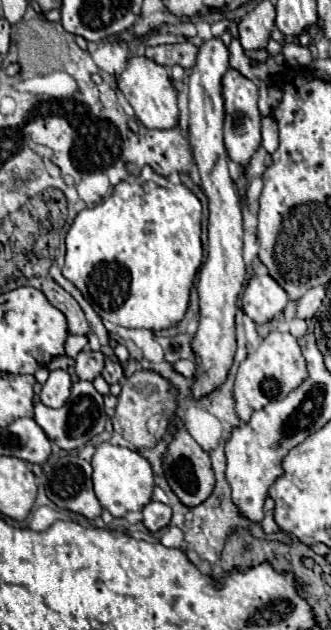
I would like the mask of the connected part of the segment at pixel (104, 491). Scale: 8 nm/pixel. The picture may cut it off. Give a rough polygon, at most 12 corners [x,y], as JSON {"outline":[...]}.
{"outline":[[101,442],[91,460],[99,504],[125,516],[151,502],[151,464]]}

